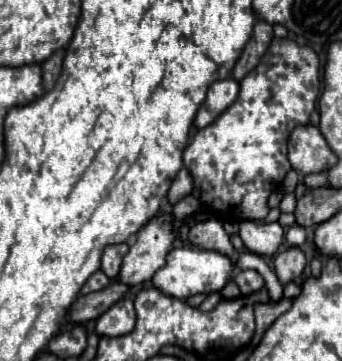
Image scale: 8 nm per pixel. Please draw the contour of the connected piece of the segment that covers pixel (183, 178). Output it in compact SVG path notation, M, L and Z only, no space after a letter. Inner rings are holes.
M181 169L181 171L177 173L177 177L175 177L169 193L167 193L167 199L169 199L171 205L175 205L175 203L181 201L183 197L191 195L191 191L193 191L193 179L191 179L191 175L189 175L187 169Z

